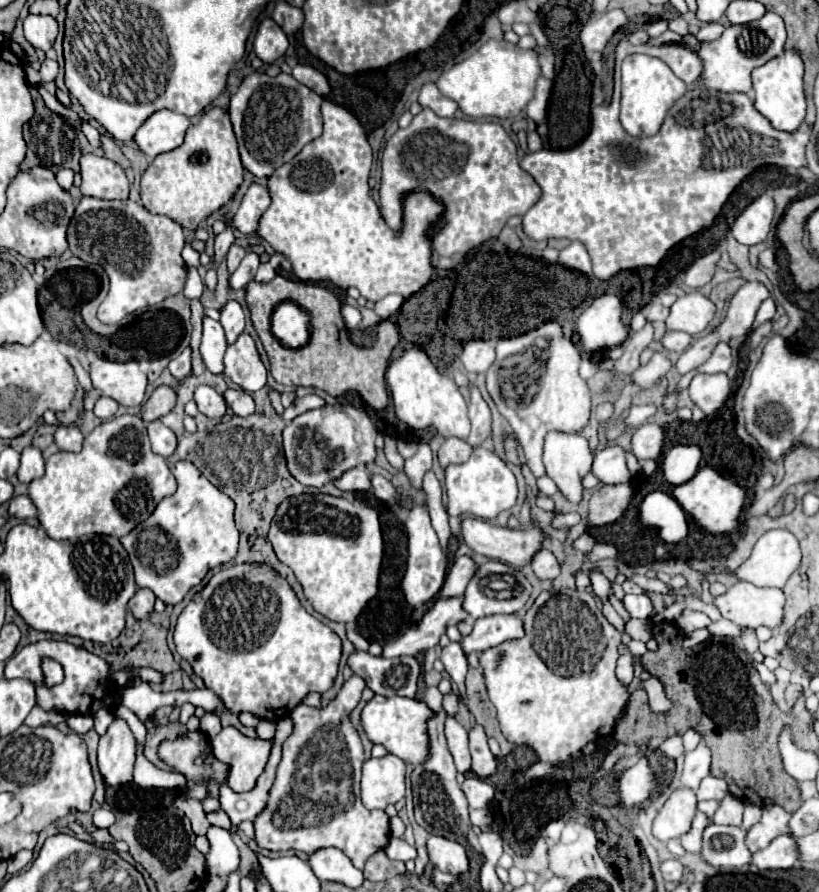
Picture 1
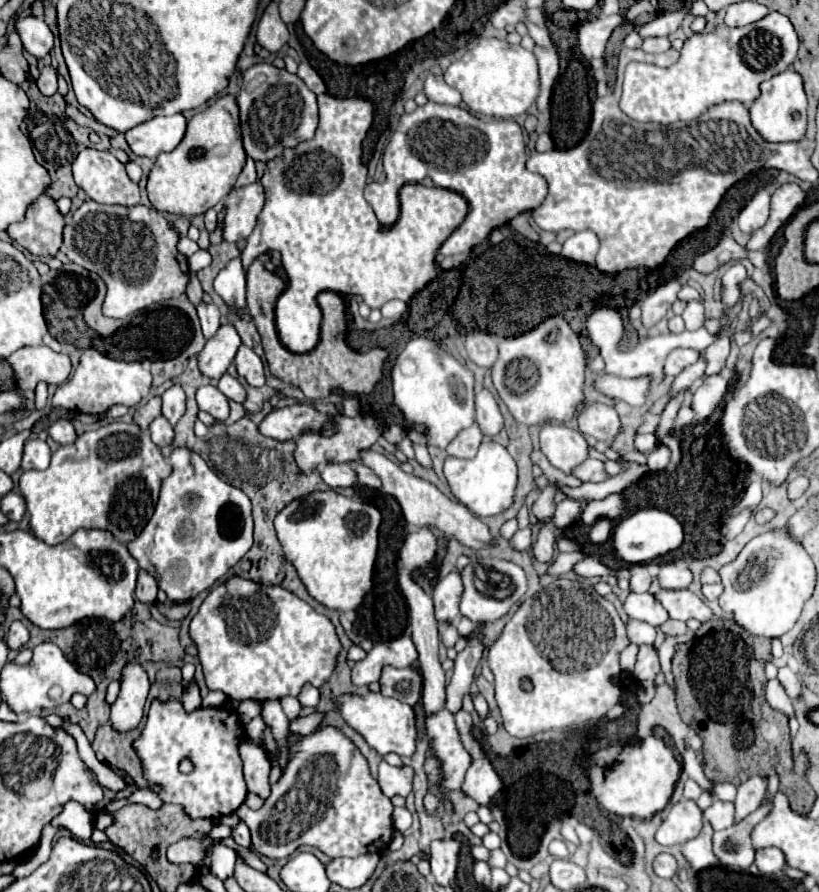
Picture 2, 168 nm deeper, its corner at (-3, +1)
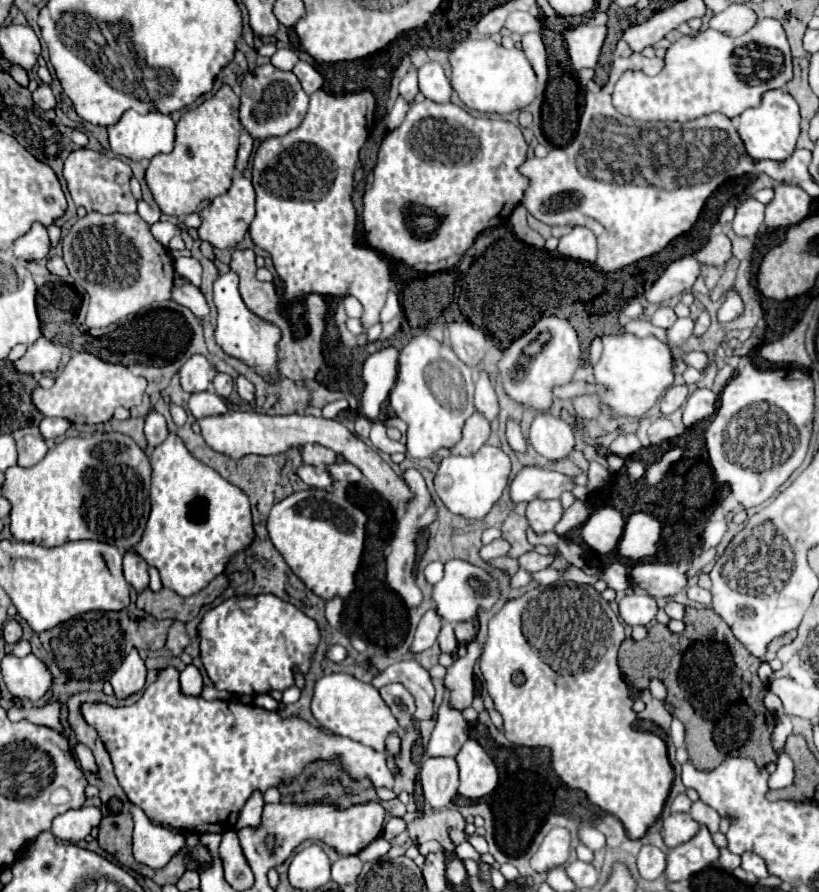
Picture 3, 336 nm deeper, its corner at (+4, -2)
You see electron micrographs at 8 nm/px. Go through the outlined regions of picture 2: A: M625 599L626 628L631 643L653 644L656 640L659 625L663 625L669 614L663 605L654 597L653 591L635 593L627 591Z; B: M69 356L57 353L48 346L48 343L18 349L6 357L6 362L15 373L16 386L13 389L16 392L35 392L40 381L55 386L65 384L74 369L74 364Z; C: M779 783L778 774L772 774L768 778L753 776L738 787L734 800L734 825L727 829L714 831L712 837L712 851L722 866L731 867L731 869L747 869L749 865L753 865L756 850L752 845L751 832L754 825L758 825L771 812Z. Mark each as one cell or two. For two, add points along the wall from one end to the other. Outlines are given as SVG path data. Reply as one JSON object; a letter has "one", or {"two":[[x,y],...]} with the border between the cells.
{"A":{"two":[[628,618],[641,620],[654,627]]},"B":"one","C":{"two":[[766,778],[767,788],[764,800],[756,808],[735,822]]}}

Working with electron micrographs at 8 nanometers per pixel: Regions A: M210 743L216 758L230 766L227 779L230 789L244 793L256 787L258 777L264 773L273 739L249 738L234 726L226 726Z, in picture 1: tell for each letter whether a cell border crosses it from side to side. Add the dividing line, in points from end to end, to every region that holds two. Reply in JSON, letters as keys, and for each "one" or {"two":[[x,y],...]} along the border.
{"A":"one"}

